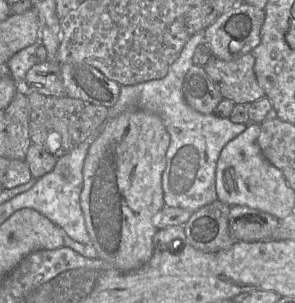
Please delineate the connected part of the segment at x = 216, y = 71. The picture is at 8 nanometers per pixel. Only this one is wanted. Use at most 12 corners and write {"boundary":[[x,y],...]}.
{"boundary":[[252,53],[231,61],[212,56],[203,67],[235,104],[265,97]]}

